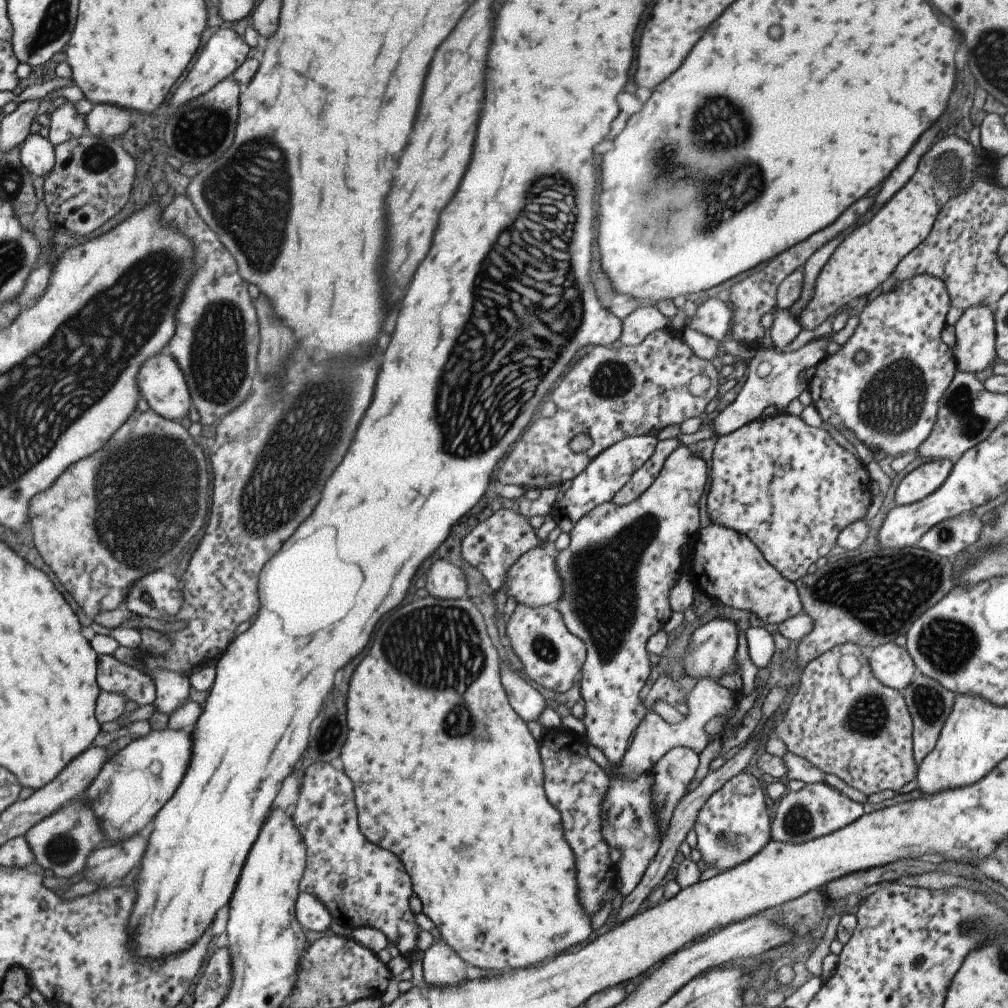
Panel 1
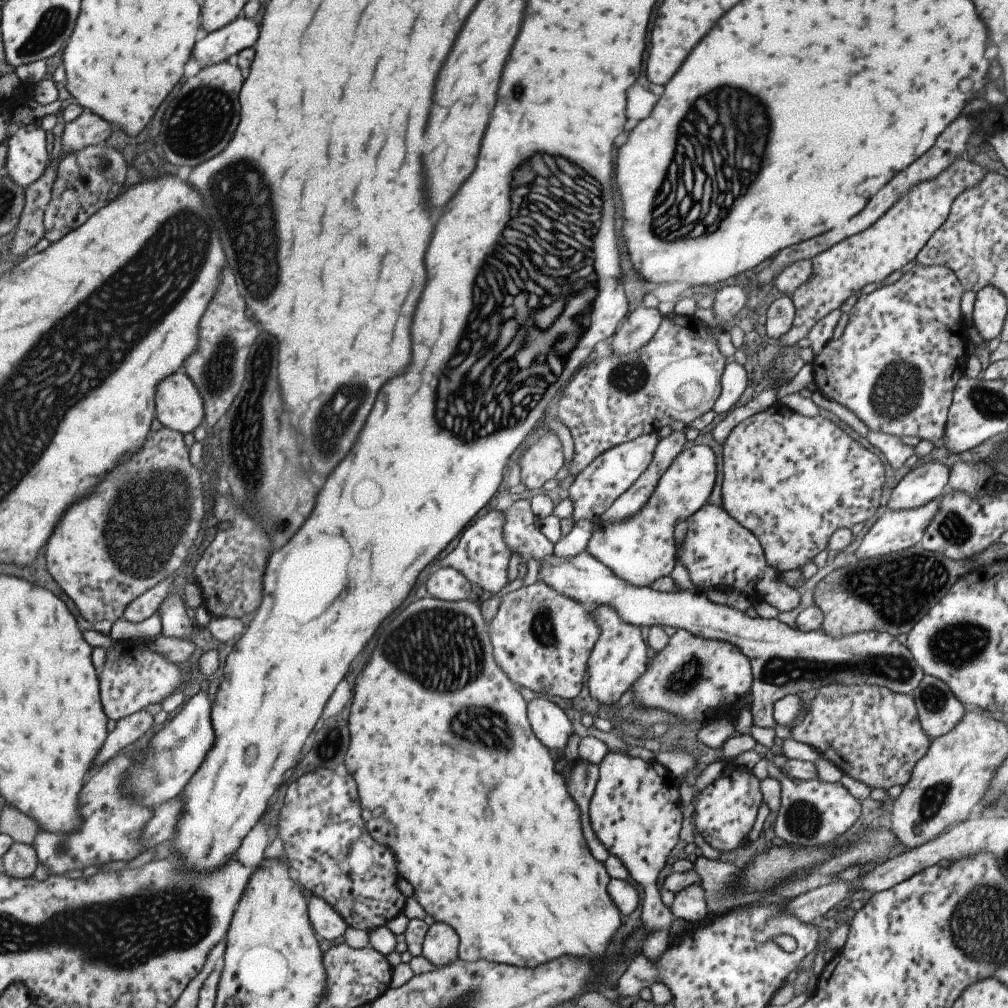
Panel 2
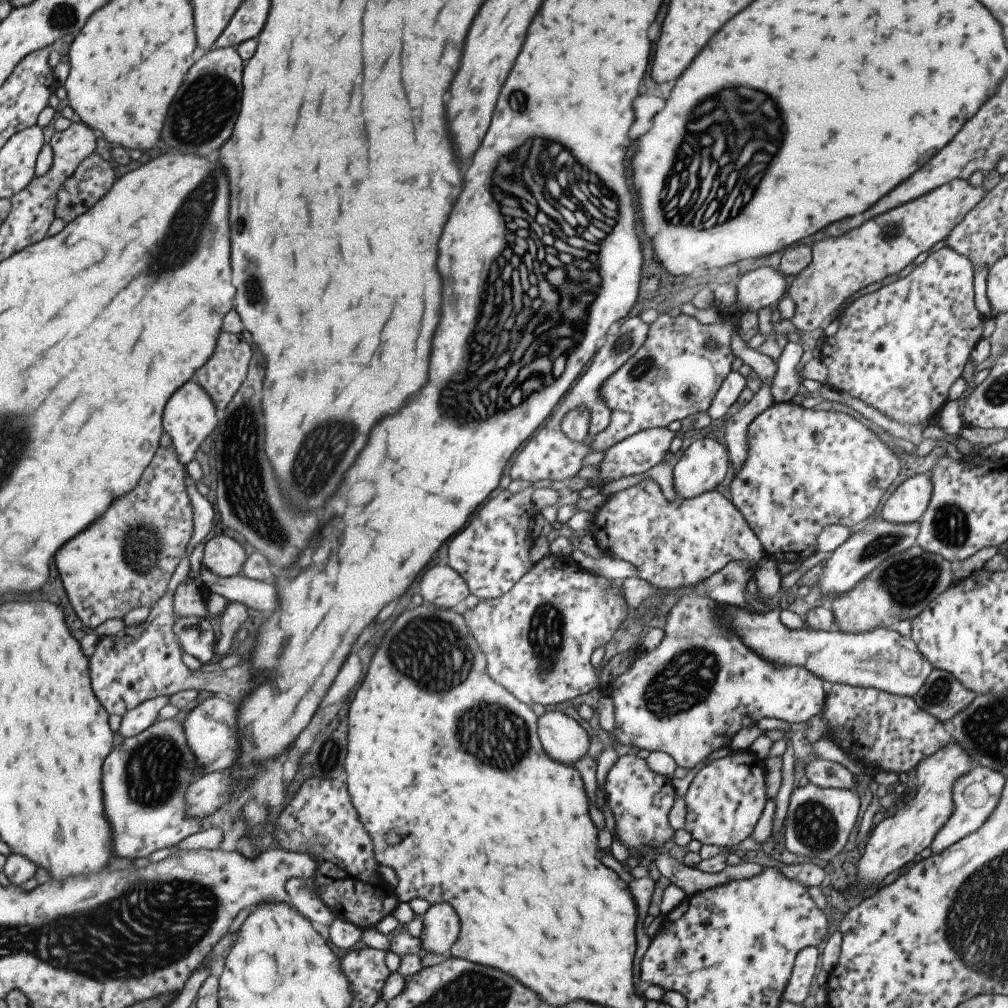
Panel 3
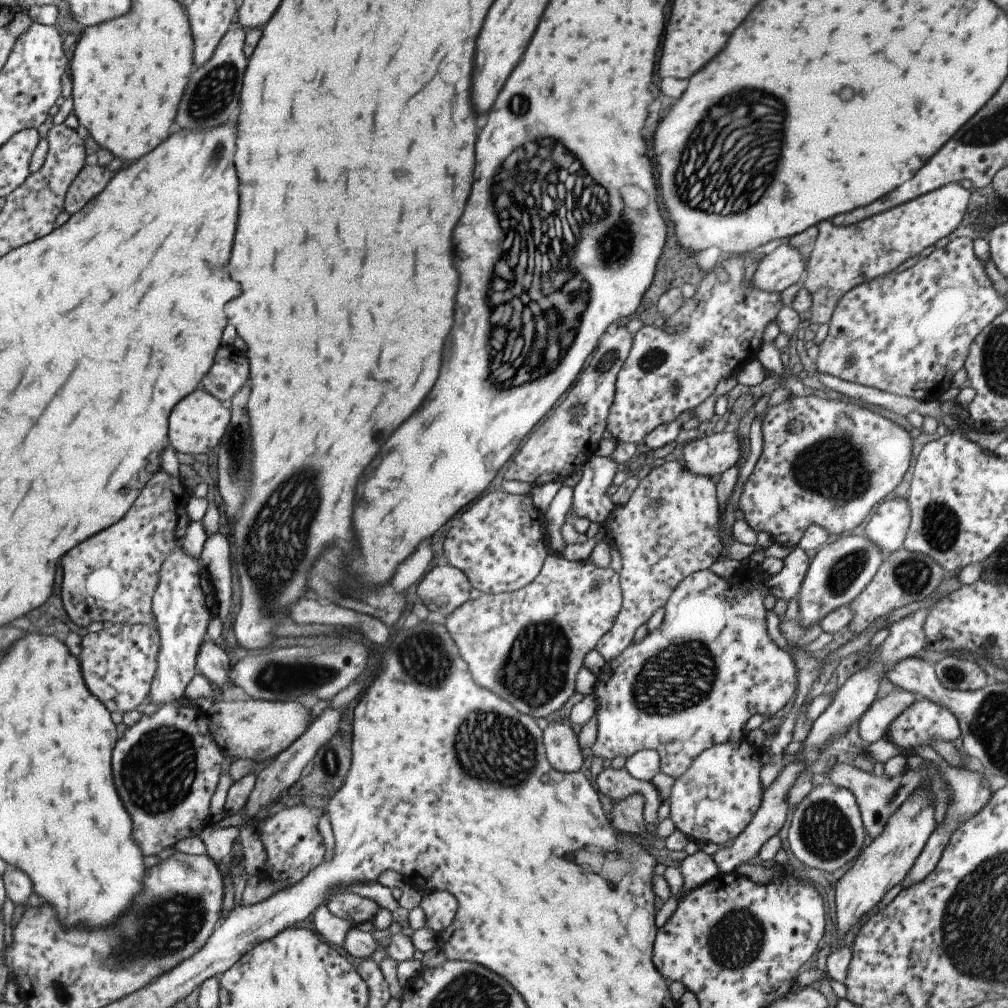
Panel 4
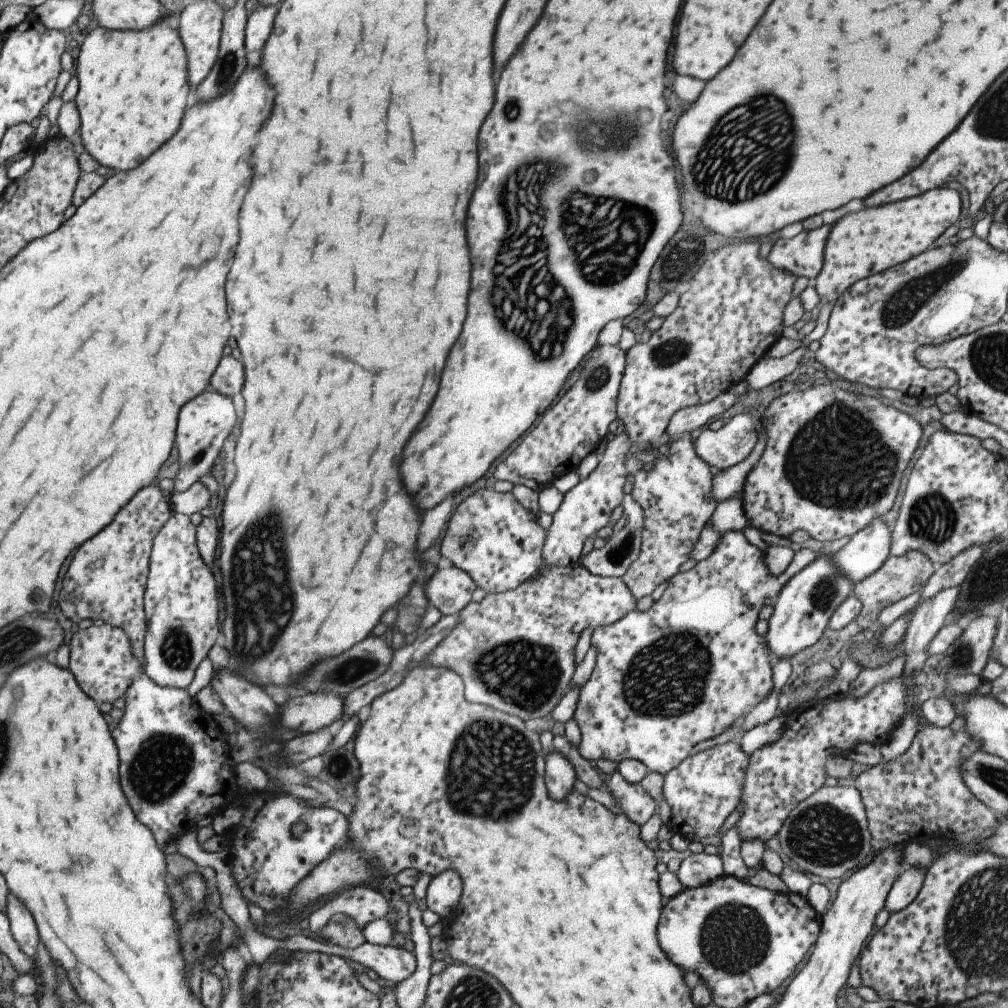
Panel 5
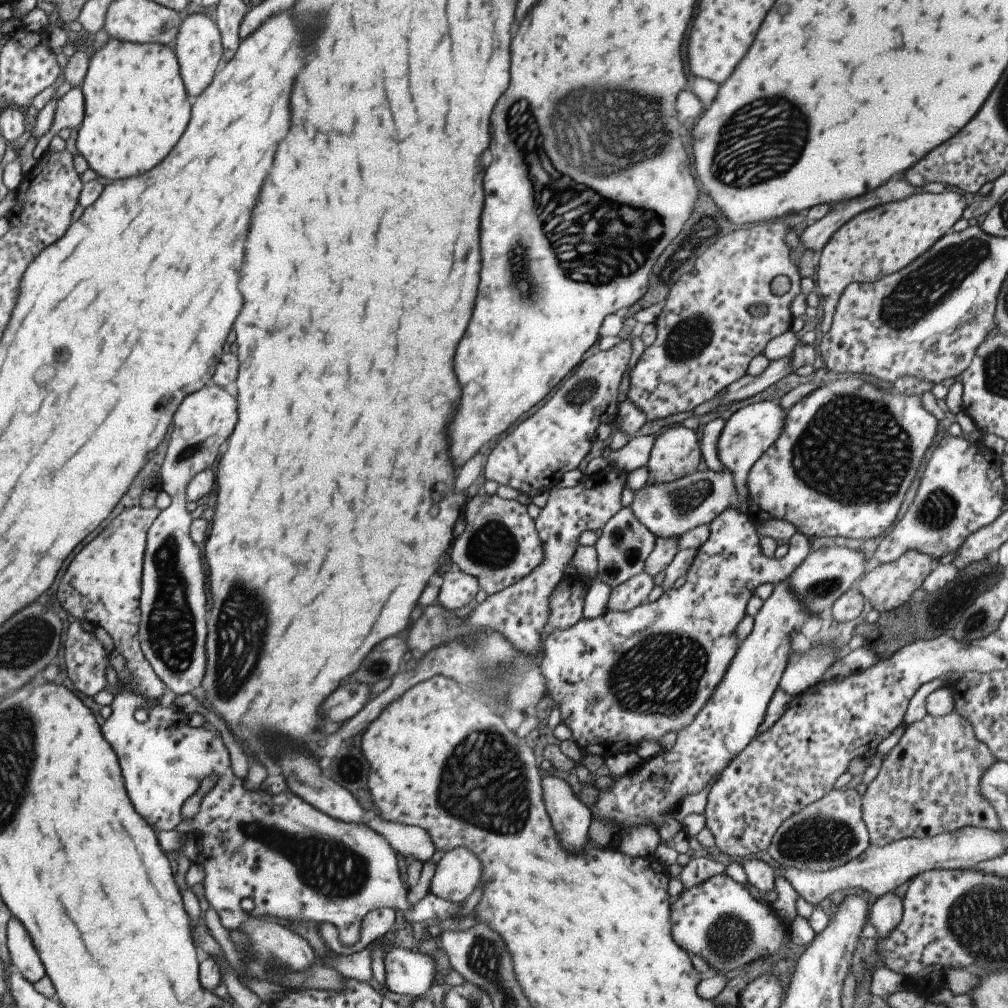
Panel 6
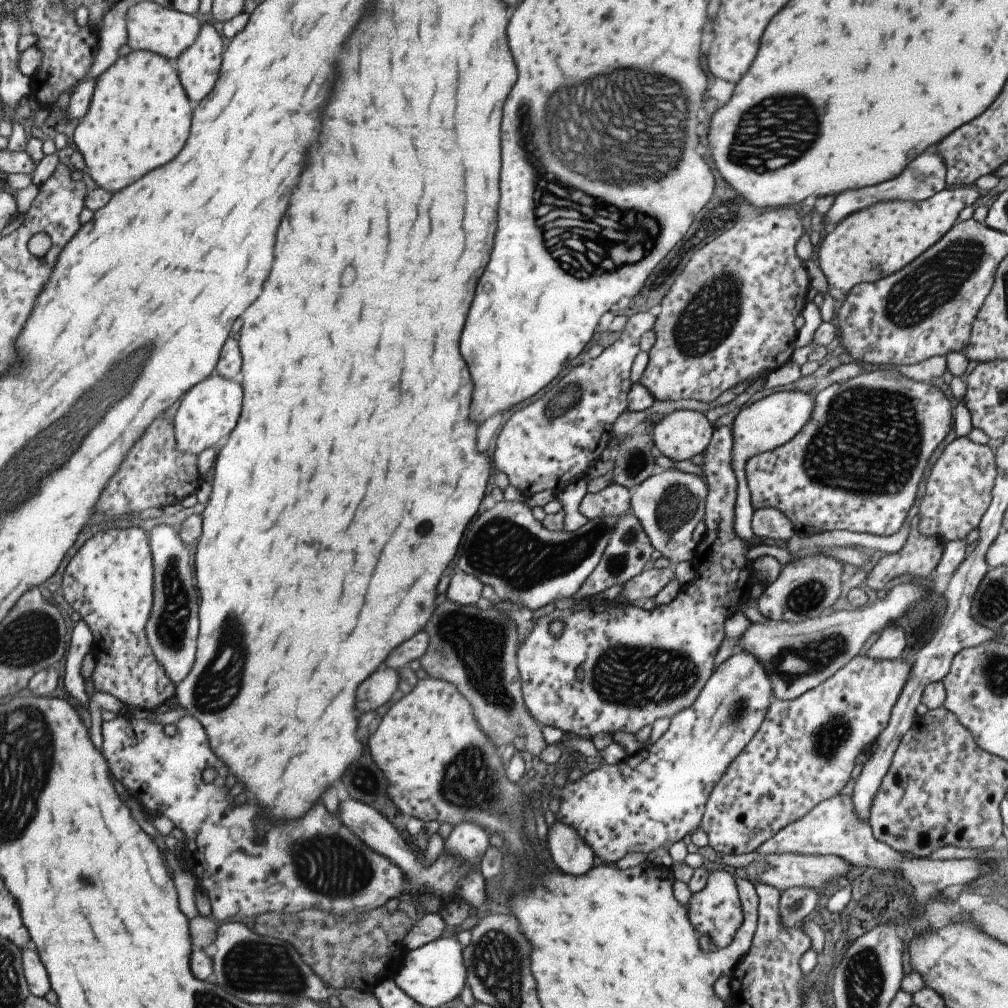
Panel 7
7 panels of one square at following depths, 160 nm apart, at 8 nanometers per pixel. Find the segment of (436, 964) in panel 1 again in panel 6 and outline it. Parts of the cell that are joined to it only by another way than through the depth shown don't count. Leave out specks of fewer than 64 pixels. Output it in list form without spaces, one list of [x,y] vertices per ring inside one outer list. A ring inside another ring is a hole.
[[[464,848],[447,851],[434,864],[428,892],[449,903],[461,903],[477,886],[479,860]]]

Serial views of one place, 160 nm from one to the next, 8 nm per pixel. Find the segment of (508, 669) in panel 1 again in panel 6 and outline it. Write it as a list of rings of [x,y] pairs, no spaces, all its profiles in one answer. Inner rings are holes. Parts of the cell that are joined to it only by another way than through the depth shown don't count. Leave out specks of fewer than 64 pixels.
[[[545,775],[540,780],[540,787],[542,801],[555,832],[559,834],[563,846],[575,852],[589,839],[587,828],[591,819],[590,809],[577,799],[571,787],[561,777]]]

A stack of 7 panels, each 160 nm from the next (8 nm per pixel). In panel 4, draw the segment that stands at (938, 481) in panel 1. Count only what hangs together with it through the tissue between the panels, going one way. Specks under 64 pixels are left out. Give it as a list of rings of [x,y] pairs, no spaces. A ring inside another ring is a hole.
[[[888,497],[868,516],[862,534],[884,556],[901,549],[910,524],[910,507],[904,497]]]

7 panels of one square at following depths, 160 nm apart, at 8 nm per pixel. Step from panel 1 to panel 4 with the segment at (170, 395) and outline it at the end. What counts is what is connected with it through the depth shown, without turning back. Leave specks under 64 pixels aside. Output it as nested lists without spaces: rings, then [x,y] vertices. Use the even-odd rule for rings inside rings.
[[[197,388],[195,392],[179,400],[179,404],[175,404],[175,408],[171,410],[168,424],[169,444],[181,454],[206,453],[222,438],[227,422],[229,422],[229,409],[224,408],[221,401],[211,396],[205,389]]]

